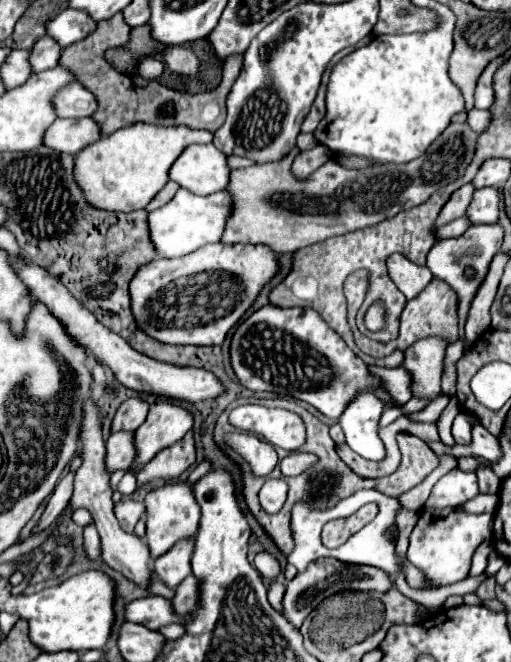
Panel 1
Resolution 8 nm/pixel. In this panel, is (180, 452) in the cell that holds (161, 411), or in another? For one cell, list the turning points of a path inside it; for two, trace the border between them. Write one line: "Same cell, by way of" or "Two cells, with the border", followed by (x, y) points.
Two cells, with the border (135, 472), (142, 469), (160, 450), (175, 444), (178, 440), (184, 438), (189, 431), (193, 431)

